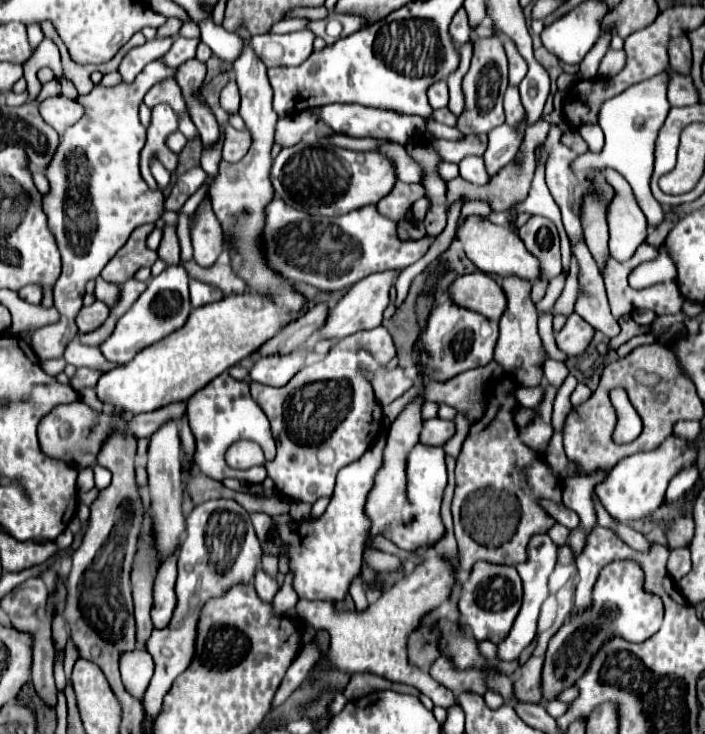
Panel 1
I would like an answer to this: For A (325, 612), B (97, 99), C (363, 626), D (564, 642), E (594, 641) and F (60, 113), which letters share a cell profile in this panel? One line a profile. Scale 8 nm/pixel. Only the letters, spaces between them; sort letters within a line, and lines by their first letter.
A C
B
D E
F

